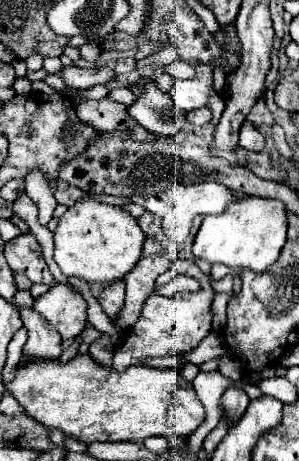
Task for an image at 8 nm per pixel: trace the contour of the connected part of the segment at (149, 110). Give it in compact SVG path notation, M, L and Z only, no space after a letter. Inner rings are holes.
M152 80L152 82L144 82L142 96L136 98L136 102L126 108L126 112L136 124L146 128L148 132L160 132L172 136L182 130L186 116L178 108L174 108L174 116L170 120L160 120L158 114L170 106L174 106L174 100L170 100L170 96L166 96Z

